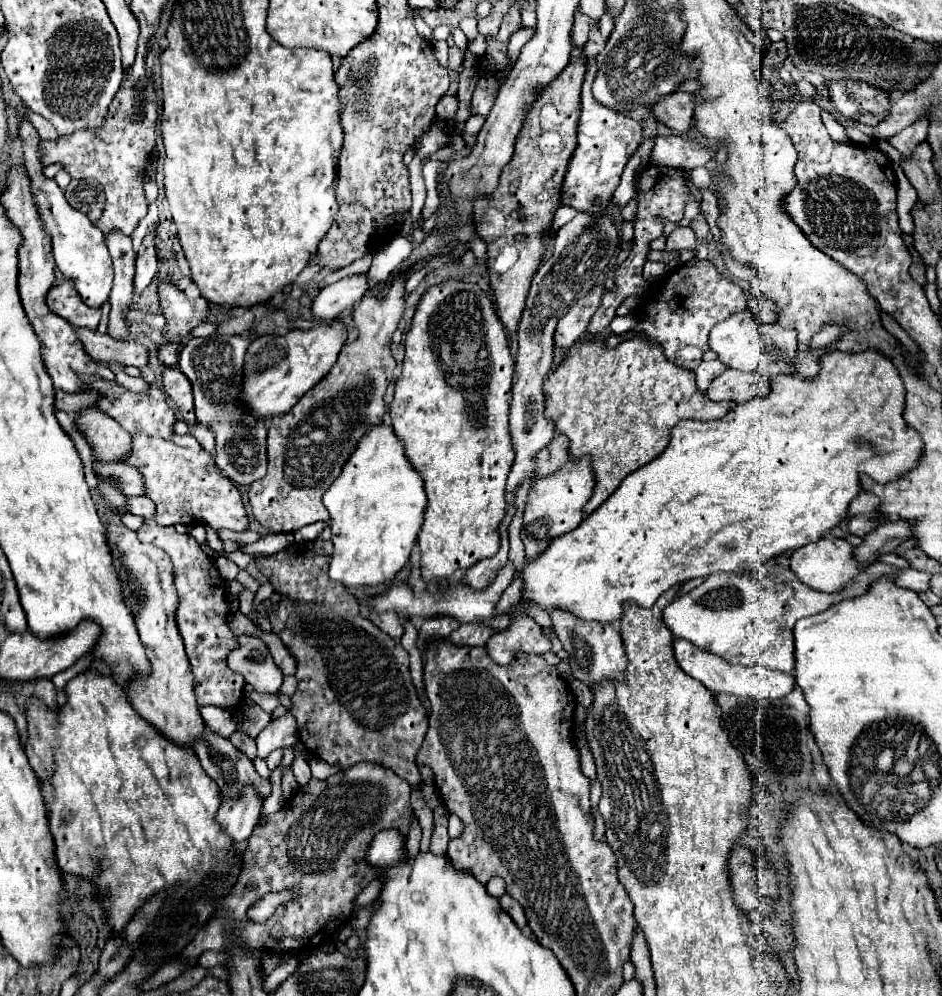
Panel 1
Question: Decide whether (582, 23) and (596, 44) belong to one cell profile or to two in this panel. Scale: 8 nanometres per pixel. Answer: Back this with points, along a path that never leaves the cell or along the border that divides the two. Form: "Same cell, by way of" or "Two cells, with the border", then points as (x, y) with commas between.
Two cells, with the border (582, 51), (586, 46), (587, 42), (589, 41), (591, 27), (598, 25)

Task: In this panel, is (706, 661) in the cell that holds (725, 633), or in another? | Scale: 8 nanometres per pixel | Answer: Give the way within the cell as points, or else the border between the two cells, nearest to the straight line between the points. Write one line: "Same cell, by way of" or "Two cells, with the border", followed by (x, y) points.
Two cells, with the border (675, 639), (689, 640), (692, 644), (695, 644), (695, 647), (725, 657), (728, 662), (734, 664), (744, 666), (759, 664), (772, 670), (793, 673)

